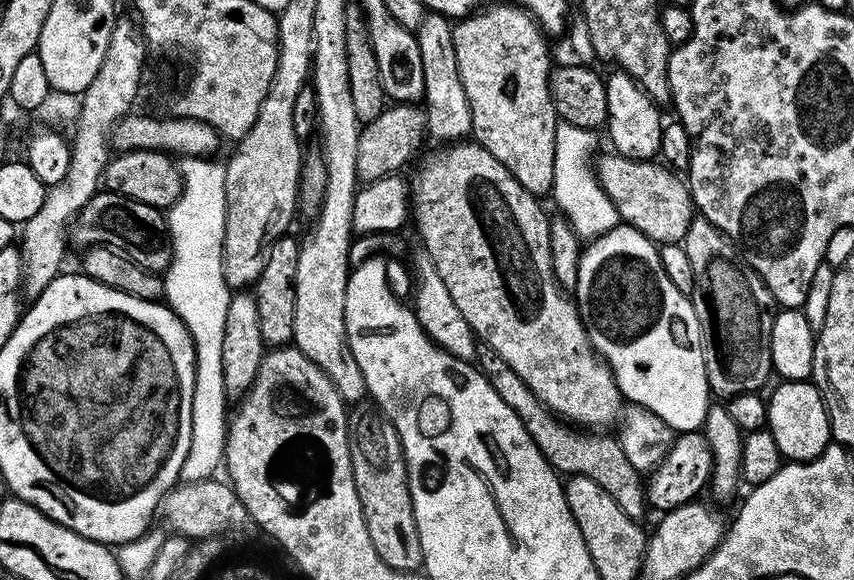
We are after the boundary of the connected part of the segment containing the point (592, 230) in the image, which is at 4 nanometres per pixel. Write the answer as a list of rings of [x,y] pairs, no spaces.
[[[564,124],[556,129],[556,153],[554,154],[554,182],[550,193],[551,199],[556,199],[559,211],[565,220],[570,222],[570,226],[580,237],[581,241],[587,242],[595,240],[597,236],[609,232],[621,223],[619,214],[615,210],[614,202],[604,193],[602,186],[599,184],[596,173],[593,168],[594,155],[592,151],[596,148],[595,131],[587,128],[575,128],[573,124]]]

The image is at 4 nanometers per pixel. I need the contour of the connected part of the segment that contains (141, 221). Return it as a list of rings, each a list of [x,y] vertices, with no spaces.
[[[107,190],[97,191],[80,208],[70,224],[70,240],[73,245],[76,243],[79,246],[106,244],[149,270],[167,269],[172,261],[172,236],[168,232],[165,213],[146,202]]]

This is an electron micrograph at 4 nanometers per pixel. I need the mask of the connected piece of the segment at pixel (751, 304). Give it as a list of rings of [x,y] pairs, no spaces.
[[[692,219],[682,243],[694,270],[694,290],[690,299],[694,314],[698,314],[700,333],[704,335],[702,358],[706,362],[706,378],[711,395],[731,398],[747,392],[759,393],[768,376],[773,375],[770,358],[770,330],[774,315],[772,291],[764,284],[763,278],[746,263],[736,245],[709,220]]]

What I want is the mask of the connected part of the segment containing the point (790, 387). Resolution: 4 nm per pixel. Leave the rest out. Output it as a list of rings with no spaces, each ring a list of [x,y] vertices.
[[[786,380],[777,383],[772,397],[767,397],[768,431],[774,434],[774,442],[778,442],[778,450],[785,461],[803,462],[813,460],[824,453],[832,440],[832,431],[828,425],[828,411],[815,383],[808,380]]]

